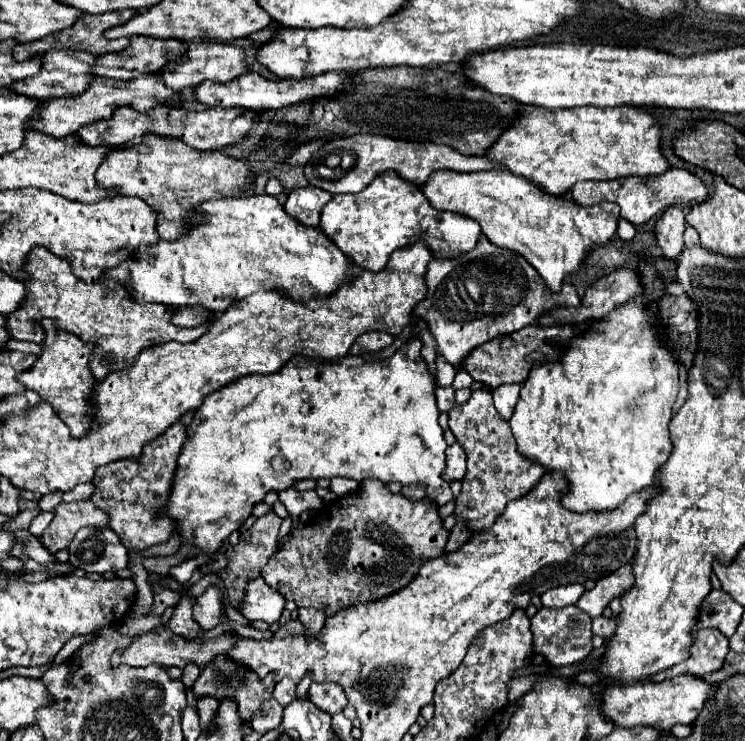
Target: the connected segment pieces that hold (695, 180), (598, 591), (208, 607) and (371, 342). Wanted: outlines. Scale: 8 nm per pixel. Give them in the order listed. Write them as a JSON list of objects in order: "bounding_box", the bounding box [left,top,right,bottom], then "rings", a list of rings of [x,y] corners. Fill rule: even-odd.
[{"bounding_box":[570,168,708,226],"rings":[[[670,168],[668,172],[658,176],[644,176],[644,178],[628,176],[628,178],[616,178],[606,182],[580,182],[576,184],[576,188],[572,188],[570,196],[574,198],[574,202],[582,206],[594,206],[594,204],[600,204],[602,200],[616,202],[620,206],[620,216],[632,222],[634,226],[638,226],[648,222],[652,216],[656,216],[658,212],[664,212],[670,206],[680,206],[680,204],[694,206],[708,200],[708,188],[696,174],[684,168]]]},{"bounding_box":[576,564,632,618],"rings":[[[626,564],[626,566],[618,568],[616,572],[600,578],[592,590],[586,590],[580,596],[580,600],[576,602],[576,606],[582,612],[590,614],[592,618],[600,616],[602,610],[608,606],[608,602],[612,598],[622,596],[622,592],[626,592],[632,586],[630,582],[632,582],[632,566]]]},{"bounding_box":[192,586,222,630],"rings":[[[210,586],[202,596],[196,598],[194,608],[192,608],[194,620],[204,628],[210,630],[220,622],[222,608],[220,608],[220,588]]]},{"bounding_box":[350,330,394,354],"rings":[[[374,330],[372,334],[364,334],[356,340],[356,344],[352,344],[350,354],[360,354],[360,352],[376,352],[380,348],[386,348],[394,342],[394,338],[388,332],[380,332]]]}]

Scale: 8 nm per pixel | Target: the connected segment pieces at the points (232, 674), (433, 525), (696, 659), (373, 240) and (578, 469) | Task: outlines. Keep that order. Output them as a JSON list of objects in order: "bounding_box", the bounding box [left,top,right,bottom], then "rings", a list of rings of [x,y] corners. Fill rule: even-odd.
[{"bounding_box":[192,654,274,722],"rings":[[[218,654],[212,662],[204,664],[200,670],[198,680],[192,686],[194,698],[200,700],[204,696],[212,696],[216,700],[234,700],[238,704],[238,714],[242,720],[250,722],[252,716],[260,710],[260,706],[264,704],[264,700],[272,698],[272,690],[274,690],[274,674],[268,674],[264,678],[258,678],[258,674],[254,670],[250,670],[248,666],[232,660],[226,654]]]},{"bounding_box":[262,480,448,616],"rings":[[[364,480],[356,492],[336,498],[334,504],[326,504],[302,528],[292,528],[282,538],[280,550],[264,566],[262,578],[298,606],[316,608],[326,616],[334,616],[342,608],[374,602],[408,586],[426,560],[442,556],[446,540],[448,532],[442,528],[438,510],[428,498],[410,502],[402,494],[388,492],[380,480]]]},{"bounding_box":[680,628,728,674],"rings":[[[704,628],[696,632],[696,646],[690,648],[690,658],[684,660],[680,668],[694,674],[712,674],[722,668],[728,652],[728,638],[716,628]]]},{"bounding_box":[320,172,482,272],"rings":[[[382,172],[380,178],[372,180],[372,184],[358,194],[336,194],[328,206],[324,206],[320,228],[324,228],[324,232],[336,240],[336,246],[352,256],[358,266],[372,272],[382,270],[390,254],[402,246],[424,242],[432,256],[440,260],[470,252],[482,234],[476,220],[432,208],[422,186],[400,178],[396,172]]]},{"bounding_box":[510,268,678,512],"rings":[[[644,268],[648,292],[630,300],[622,308],[600,320],[594,332],[584,340],[574,340],[560,364],[542,364],[522,384],[520,400],[510,418],[518,452],[538,462],[548,472],[562,472],[568,480],[568,492],[562,494],[562,506],[574,512],[604,512],[620,506],[632,492],[646,490],[654,484],[654,474],[674,448],[668,432],[672,406],[678,394],[678,364],[660,342],[660,328],[644,312],[648,300],[656,300],[666,290],[656,284],[656,272]]]}]

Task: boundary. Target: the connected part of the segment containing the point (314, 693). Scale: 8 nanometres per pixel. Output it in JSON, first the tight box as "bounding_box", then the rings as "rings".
{"bounding_box":[308,682,348,714],"rings":[[[314,682],[310,686],[308,698],[324,712],[338,714],[348,704],[344,688],[338,682]]]}

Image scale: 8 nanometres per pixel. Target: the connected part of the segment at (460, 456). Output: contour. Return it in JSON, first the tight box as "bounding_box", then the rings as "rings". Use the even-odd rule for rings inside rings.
{"bounding_box":[444,442,466,482],"rings":[[[456,442],[446,450],[446,470],[444,470],[444,478],[448,482],[452,480],[462,480],[466,474],[466,452],[464,448]]]}

